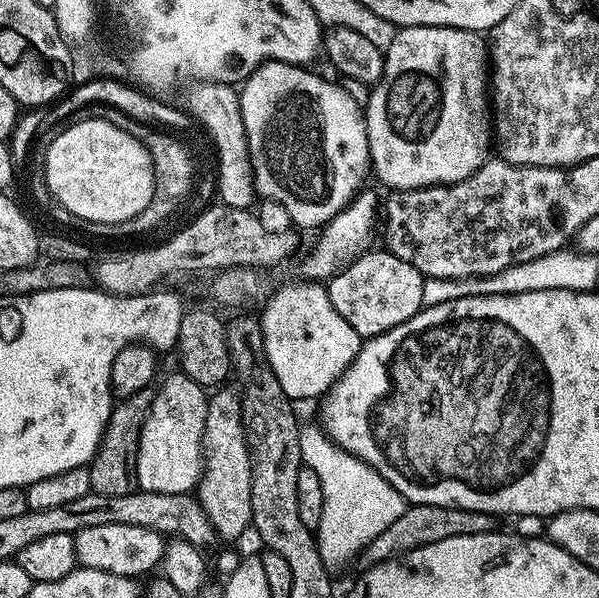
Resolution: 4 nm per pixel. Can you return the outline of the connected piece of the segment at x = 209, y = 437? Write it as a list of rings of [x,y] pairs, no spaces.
[[[216,389],[211,392],[206,409],[206,425],[202,433],[200,450],[202,470],[198,482],[198,498],[206,517],[207,526],[216,530],[224,541],[236,541],[244,530],[252,527],[252,462],[248,457],[248,441],[244,438],[244,425],[240,416],[240,397],[235,390]]]

